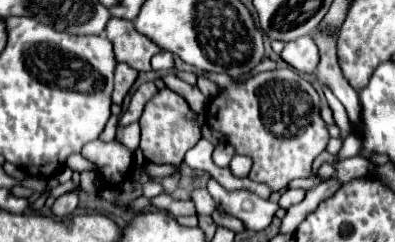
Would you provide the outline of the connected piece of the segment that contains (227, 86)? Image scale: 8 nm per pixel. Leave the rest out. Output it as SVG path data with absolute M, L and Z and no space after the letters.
M280 68L270 72L260 72L246 80L242 86L234 84L226 74L206 74L220 86L220 92L210 100L206 122L214 130L220 130L228 136L228 142L236 148L236 154L250 154L254 166L250 170L250 180L264 182L270 186L272 192L284 190L296 178L310 178L310 166L314 158L324 152L328 144L328 130L324 120L320 118L320 96L312 88L310 82L300 78L294 70Z

